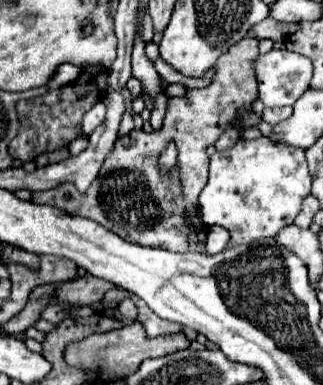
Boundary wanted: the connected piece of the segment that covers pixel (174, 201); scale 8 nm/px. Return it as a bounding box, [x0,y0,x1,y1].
[32,35,260,253]

